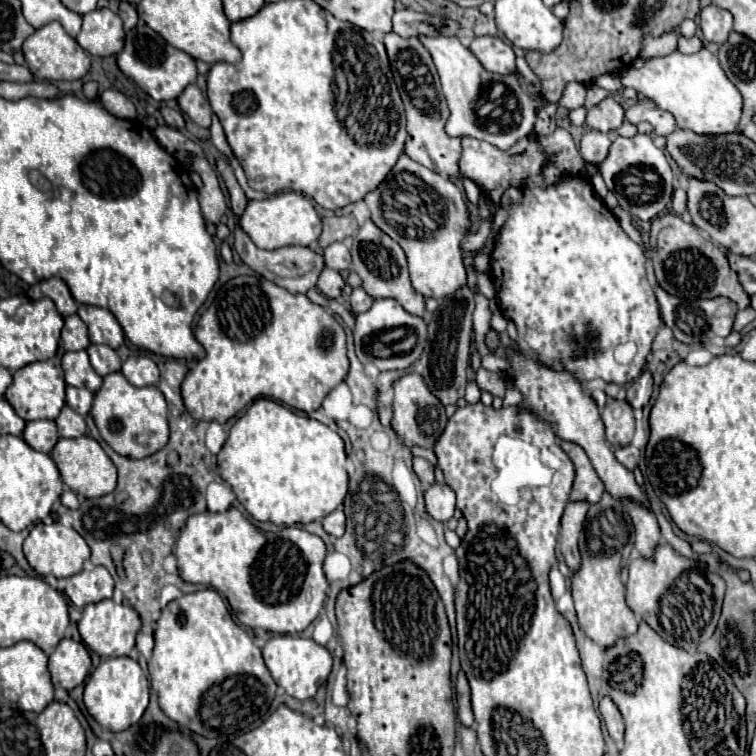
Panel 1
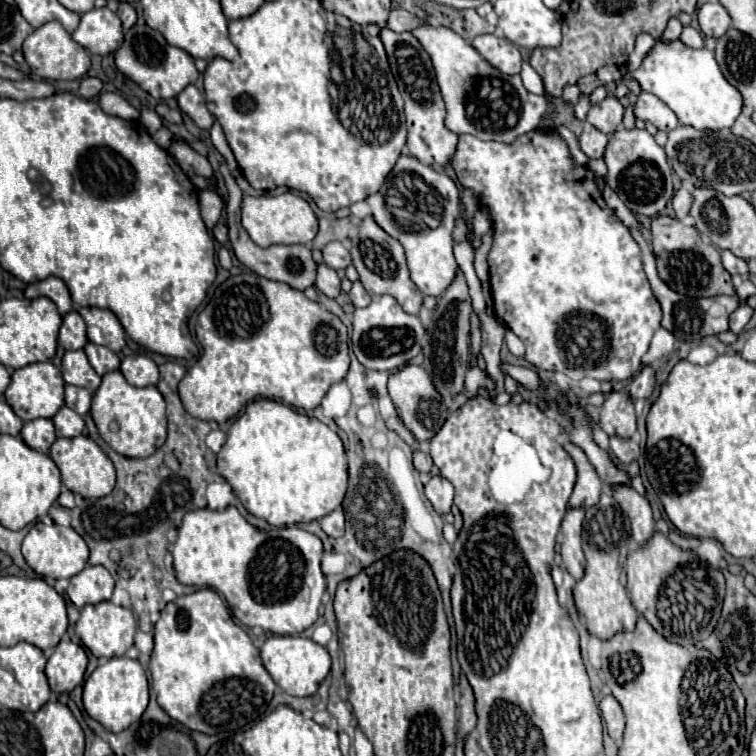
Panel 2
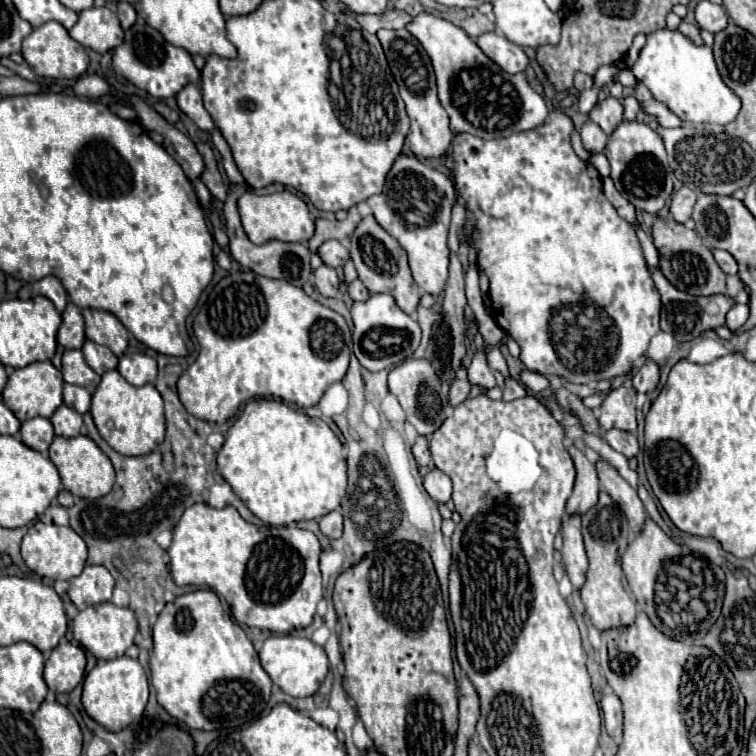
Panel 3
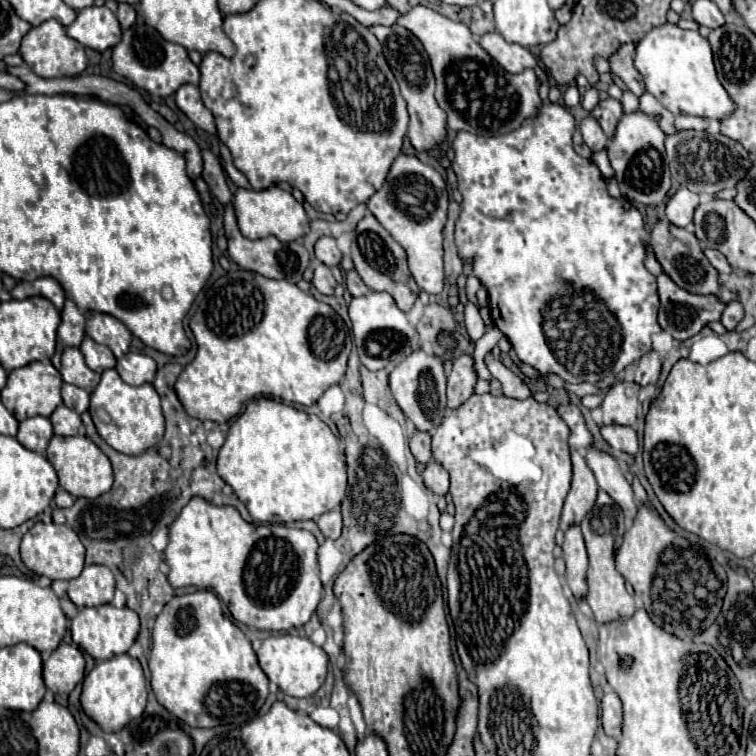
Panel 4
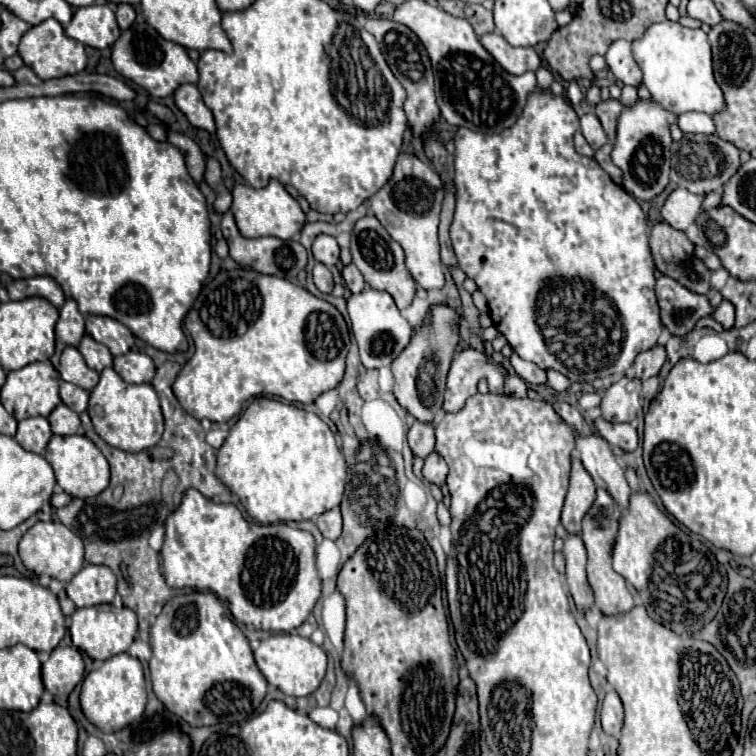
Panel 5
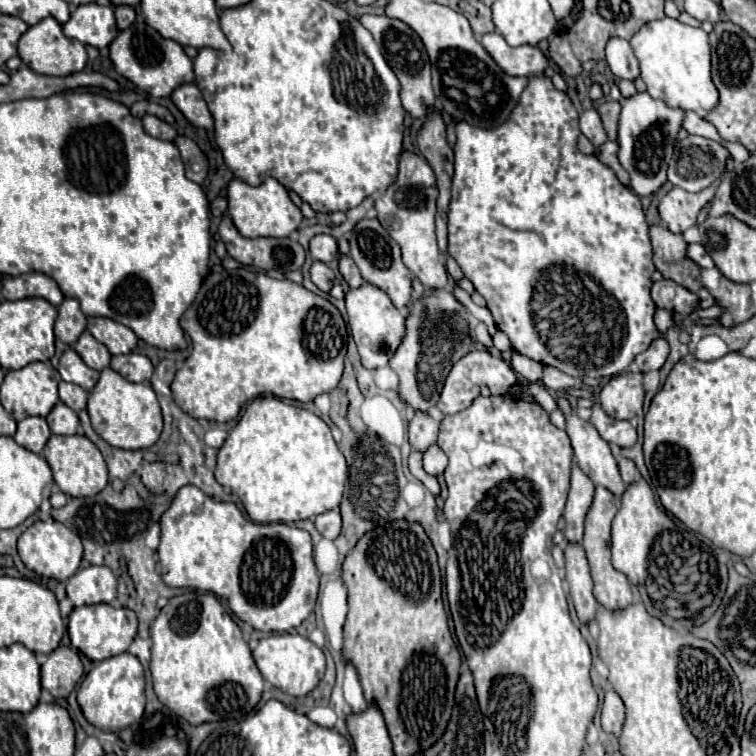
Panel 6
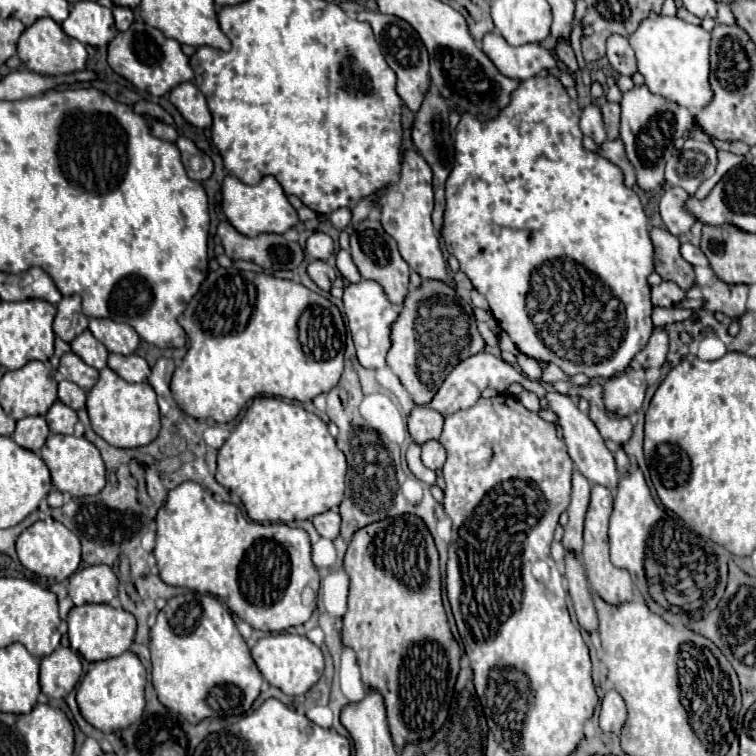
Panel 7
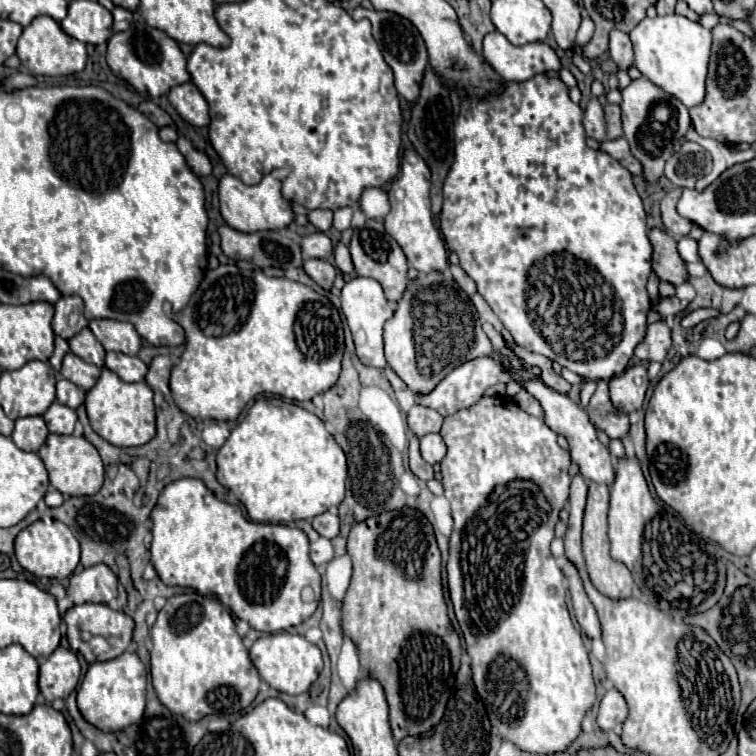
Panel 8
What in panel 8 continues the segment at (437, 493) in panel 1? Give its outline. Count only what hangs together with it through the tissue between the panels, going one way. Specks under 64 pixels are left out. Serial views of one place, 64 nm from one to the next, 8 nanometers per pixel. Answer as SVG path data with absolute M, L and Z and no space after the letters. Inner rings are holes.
M426 434L420 438L420 452L422 452L422 458L434 466L434 464L440 464L446 456L446 444L442 442L440 434Z

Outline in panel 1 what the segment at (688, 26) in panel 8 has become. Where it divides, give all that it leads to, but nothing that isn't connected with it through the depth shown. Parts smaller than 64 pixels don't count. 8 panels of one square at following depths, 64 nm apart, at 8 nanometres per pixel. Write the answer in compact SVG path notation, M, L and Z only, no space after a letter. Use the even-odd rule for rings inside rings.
M702 48L696 54L680 54L678 50L664 58L650 58L640 70L622 72L622 86L634 88L650 98L660 110L674 116L678 128L688 128L706 136L728 134L738 128L742 116L742 96L724 74L718 56Z

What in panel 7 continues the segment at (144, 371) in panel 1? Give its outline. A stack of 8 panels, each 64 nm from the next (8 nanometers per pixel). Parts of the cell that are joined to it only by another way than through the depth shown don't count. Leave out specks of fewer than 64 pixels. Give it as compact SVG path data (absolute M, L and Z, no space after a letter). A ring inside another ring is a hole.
M110 354L108 356L108 368L112 368L126 382L146 382L150 376L148 362L138 354L130 354L130 356Z

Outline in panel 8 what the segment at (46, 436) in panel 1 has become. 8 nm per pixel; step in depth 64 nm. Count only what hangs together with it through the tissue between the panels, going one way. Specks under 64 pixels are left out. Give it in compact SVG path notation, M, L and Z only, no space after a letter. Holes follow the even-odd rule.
M28 416L18 418L16 428L12 432L12 440L18 448L26 452L38 452L48 436L48 428L42 416Z

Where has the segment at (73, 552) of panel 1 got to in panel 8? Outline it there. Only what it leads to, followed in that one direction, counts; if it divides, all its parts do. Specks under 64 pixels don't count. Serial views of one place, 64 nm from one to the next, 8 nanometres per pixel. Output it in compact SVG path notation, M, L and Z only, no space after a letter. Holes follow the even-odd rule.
M36 520L34 524L24 528L16 536L16 558L24 570L28 570L30 574L34 574L38 578L46 576L46 578L64 580L76 570L76 566L80 562L80 544L66 524L62 524L58 520L54 520L54 522Z

